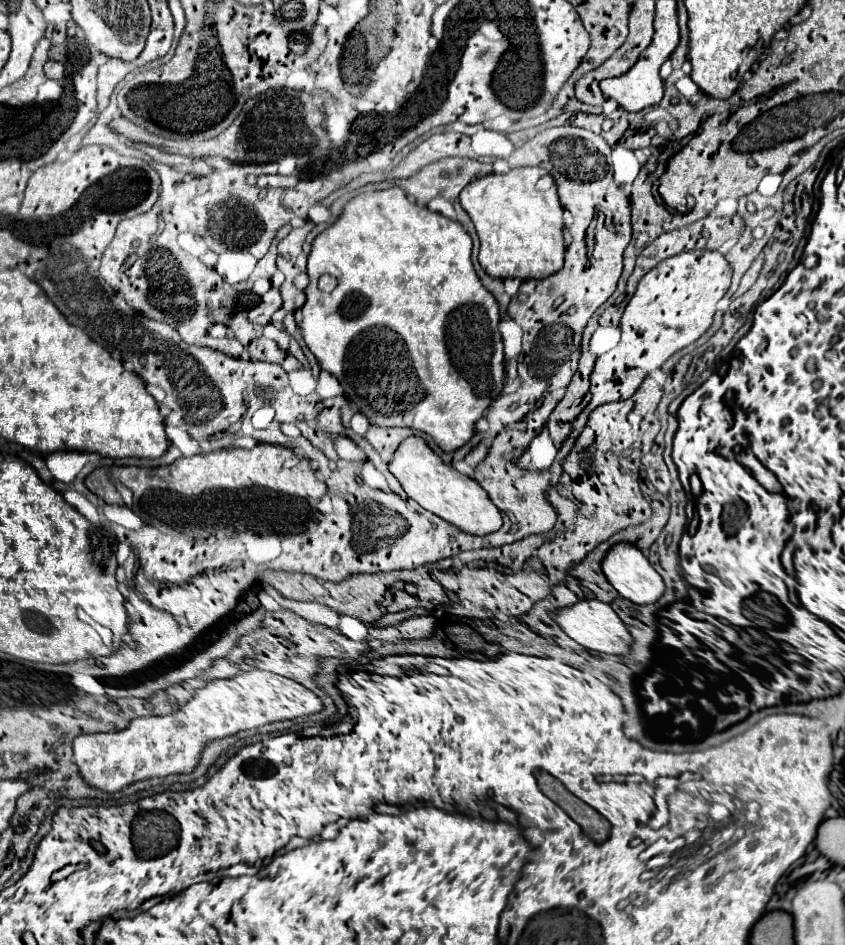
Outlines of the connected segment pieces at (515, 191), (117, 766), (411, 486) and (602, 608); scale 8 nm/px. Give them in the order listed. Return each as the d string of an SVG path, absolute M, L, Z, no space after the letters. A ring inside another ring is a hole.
M514 168L506 174L488 174L486 178L472 180L472 184L468 184L468 188L464 188L464 192L460 194L460 204L472 218L476 232L480 236L482 248L480 248L478 260L490 276L500 278L500 280L506 280L506 278L520 278L520 280L536 278L538 280L538 278L548 278L556 274L564 266L564 252L566 252L566 244L562 236L564 210L558 200L554 178L552 182L548 180L550 186L542 184L546 176L550 174L540 168Z
M248 670L228 680L214 680L196 690L180 710L168 716L136 718L122 732L78 736L74 740L74 760L86 784L104 792L118 792L138 780L194 772L202 750L212 740L322 710L322 700L306 686L272 672Z
M410 436L398 446L394 460L390 462L390 472L398 478L398 482L406 490L406 494L412 500L416 500L422 508L444 518L446 522L454 524L456 528L460 528L468 534L476 534L476 536L492 534L492 532L500 530L504 524L502 512L490 500L486 490L476 480L472 480L472 478L460 474L458 470L454 470L452 466L444 464L442 458L438 454L434 454L434 450L418 436Z
M580 600L570 608L562 608L556 612L554 616L556 624L574 640L578 642L582 648L590 650L590 652L598 652L598 654L616 654L616 656L626 656L630 654L630 646L632 646L632 636L630 632L624 628L622 620L618 618L618 614L612 610L610 604L604 604L600 600Z

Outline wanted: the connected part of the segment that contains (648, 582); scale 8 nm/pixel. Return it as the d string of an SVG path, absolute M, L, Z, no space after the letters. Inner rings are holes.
M620 542L610 548L602 562L608 582L618 594L634 604L654 604L664 594L662 576L636 546Z

